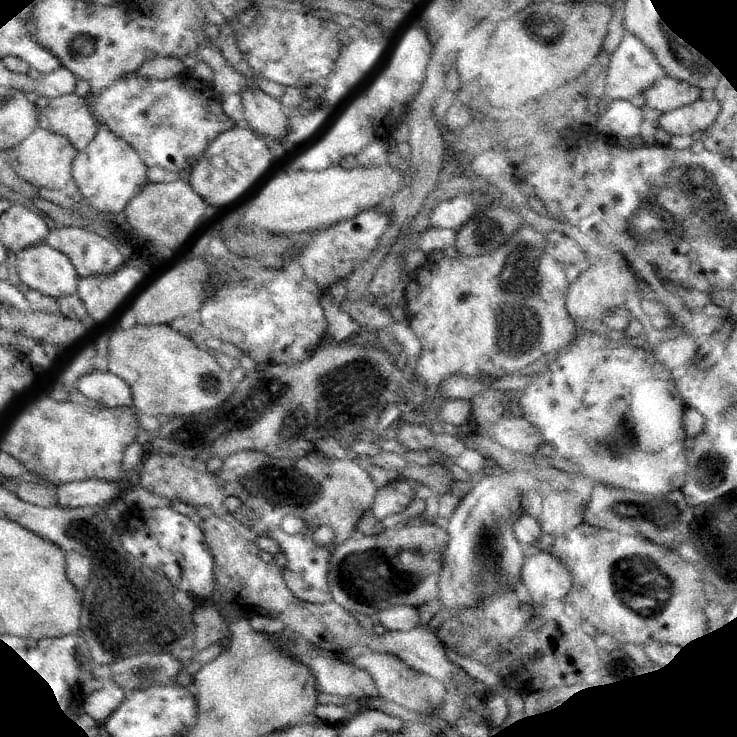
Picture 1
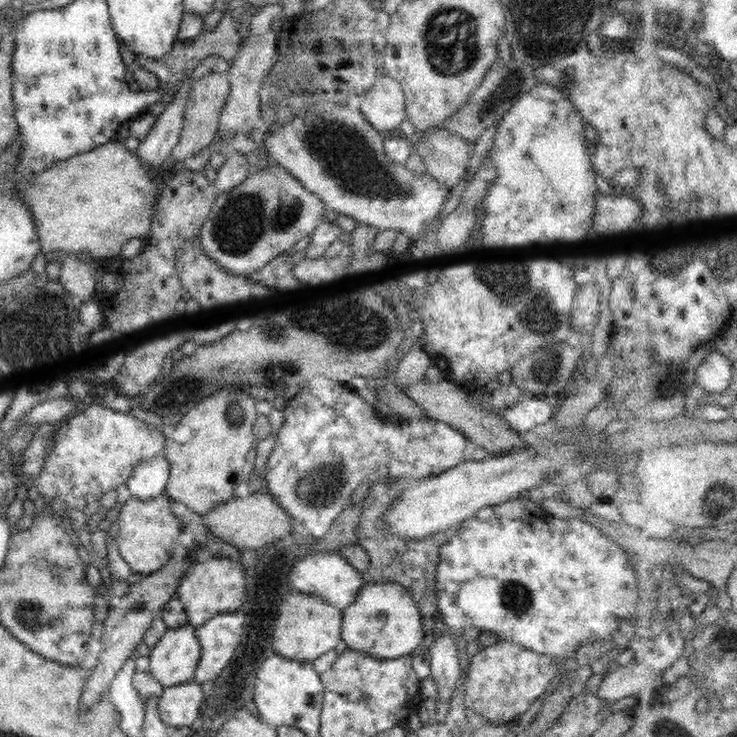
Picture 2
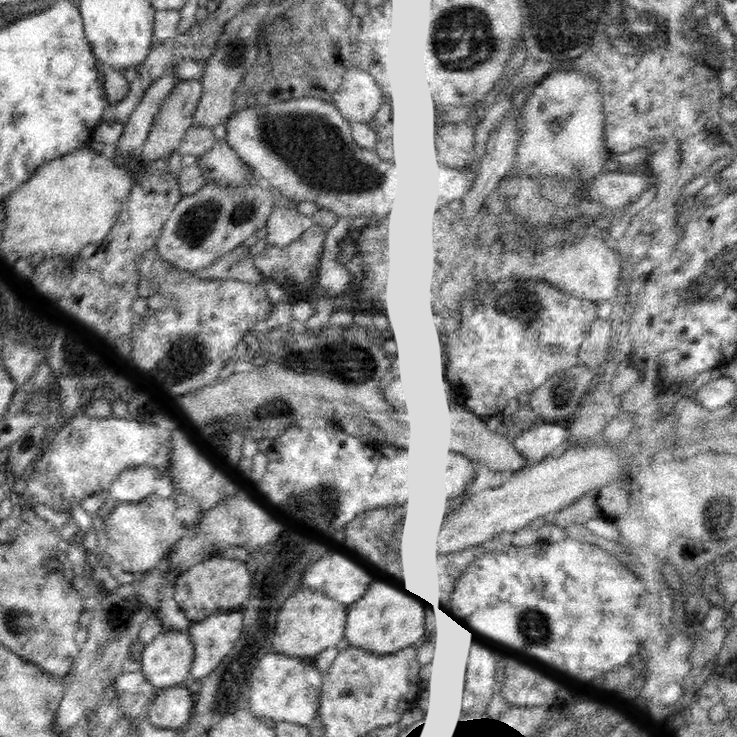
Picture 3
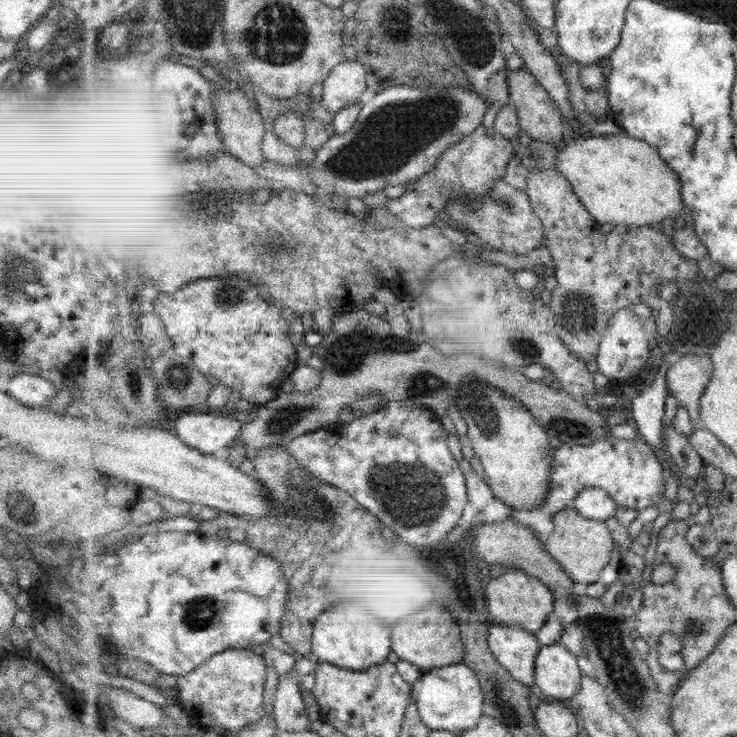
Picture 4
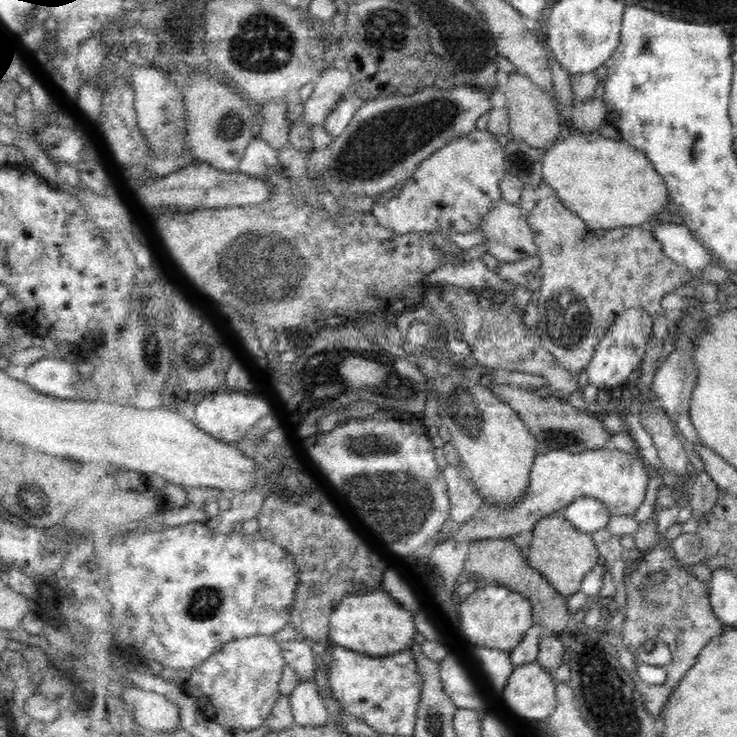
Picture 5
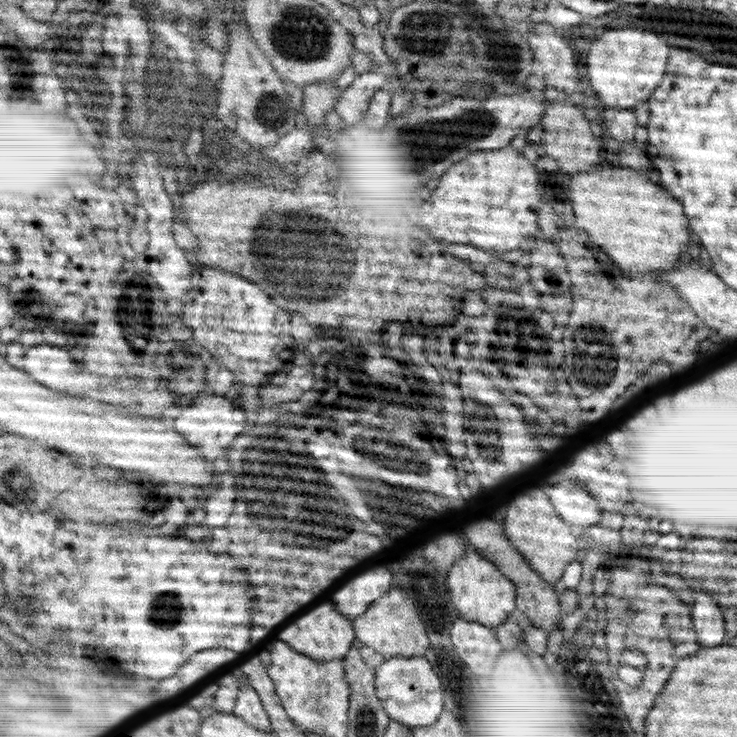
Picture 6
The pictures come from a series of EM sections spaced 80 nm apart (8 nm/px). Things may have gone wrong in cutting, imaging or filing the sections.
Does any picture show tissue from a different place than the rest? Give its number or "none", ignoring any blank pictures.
none

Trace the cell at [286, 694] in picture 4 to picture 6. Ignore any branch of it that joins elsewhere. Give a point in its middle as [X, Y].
[249, 708]

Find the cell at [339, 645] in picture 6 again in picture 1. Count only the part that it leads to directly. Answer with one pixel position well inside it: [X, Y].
[233, 172]

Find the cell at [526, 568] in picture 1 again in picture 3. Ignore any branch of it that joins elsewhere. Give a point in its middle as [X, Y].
[356, 99]

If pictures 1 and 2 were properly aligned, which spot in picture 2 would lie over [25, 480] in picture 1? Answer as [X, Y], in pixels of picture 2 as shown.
[30, 447]

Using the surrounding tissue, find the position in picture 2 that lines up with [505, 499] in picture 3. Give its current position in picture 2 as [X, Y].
[493, 472]

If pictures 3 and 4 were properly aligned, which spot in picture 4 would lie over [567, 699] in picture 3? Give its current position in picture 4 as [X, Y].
[209, 722]

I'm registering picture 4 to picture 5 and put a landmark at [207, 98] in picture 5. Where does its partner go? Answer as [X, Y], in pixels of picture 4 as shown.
[220, 88]

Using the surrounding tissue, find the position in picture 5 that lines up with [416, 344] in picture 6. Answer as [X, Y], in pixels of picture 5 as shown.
[386, 336]

